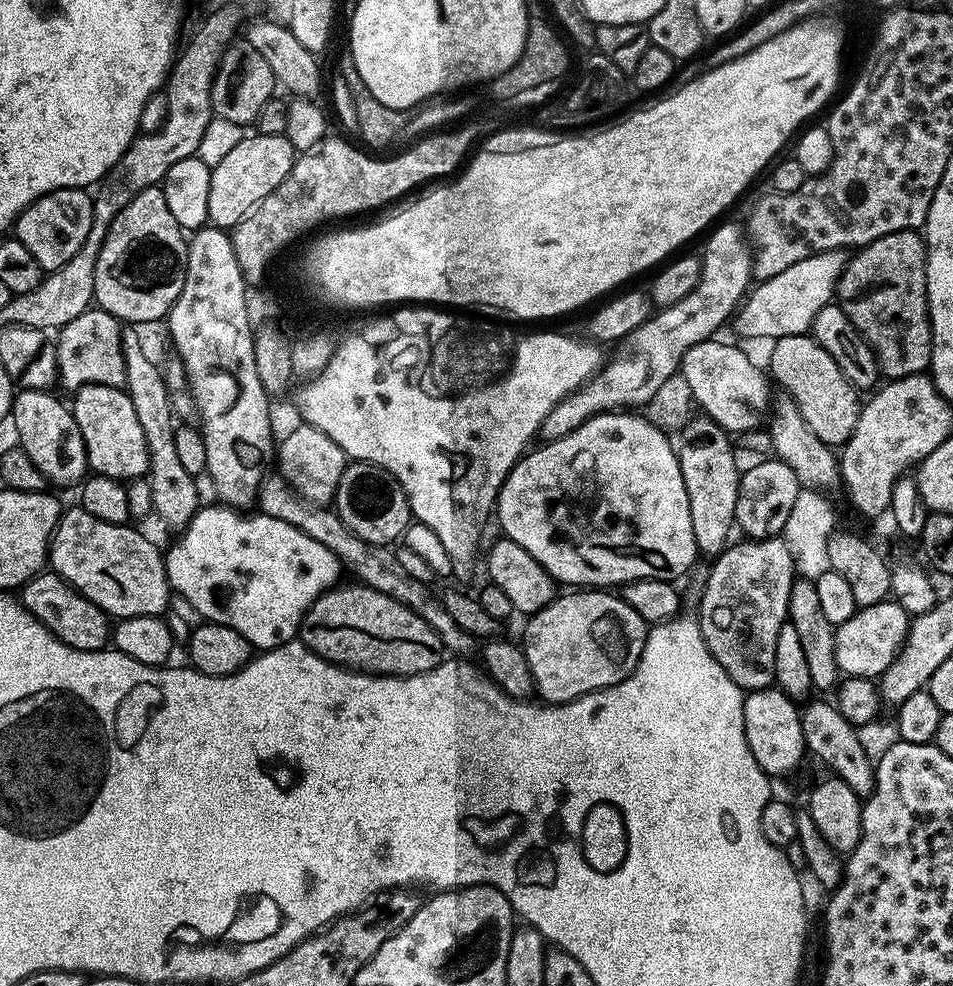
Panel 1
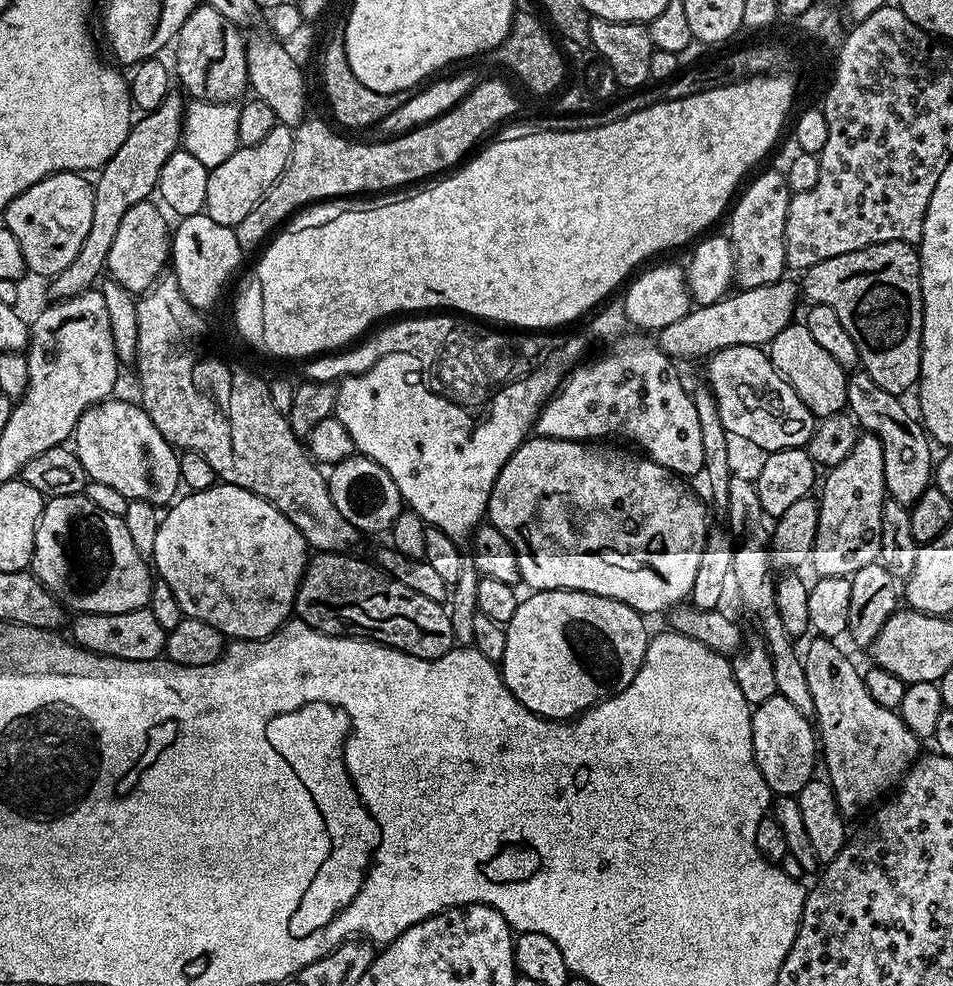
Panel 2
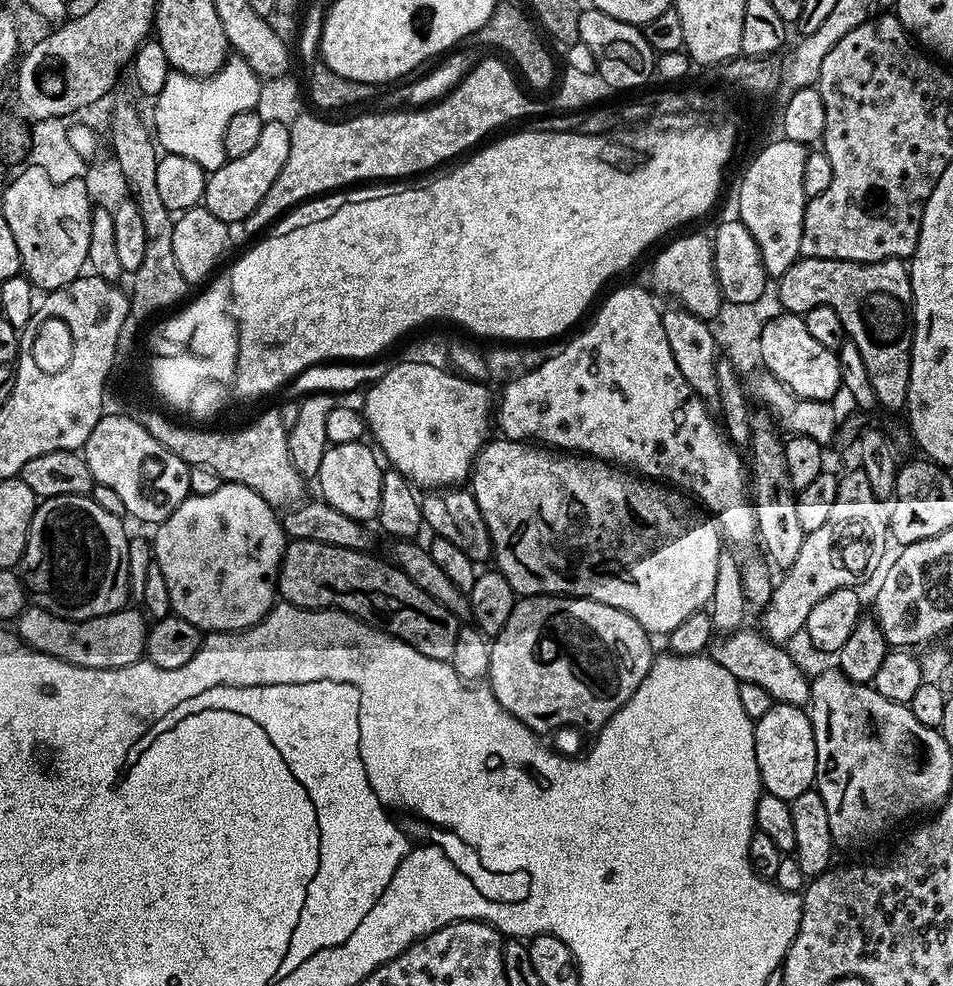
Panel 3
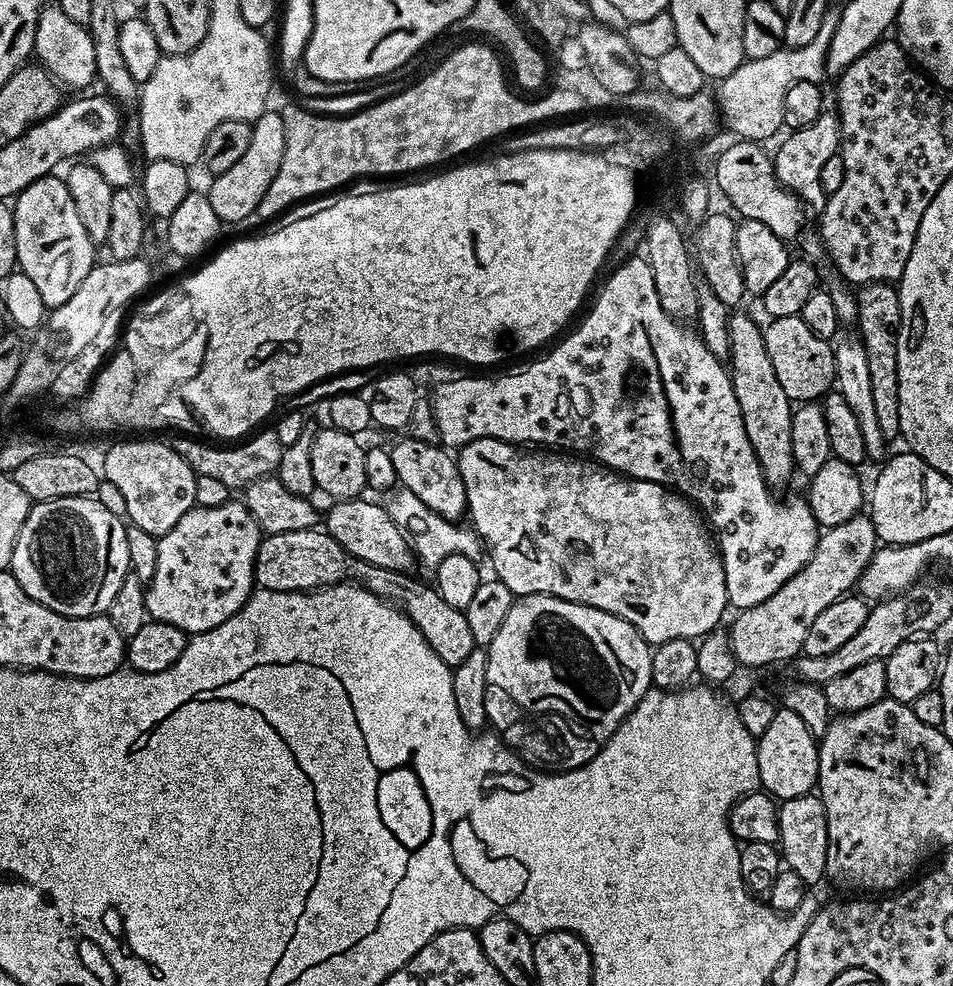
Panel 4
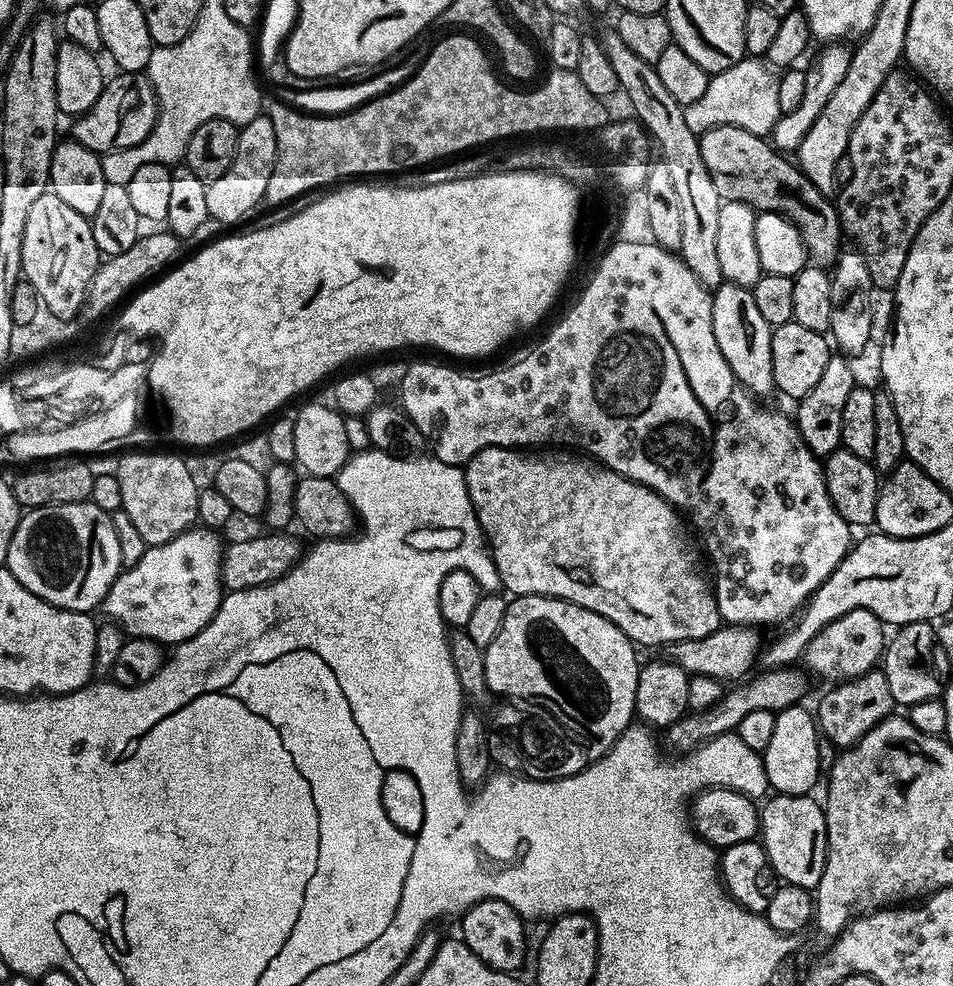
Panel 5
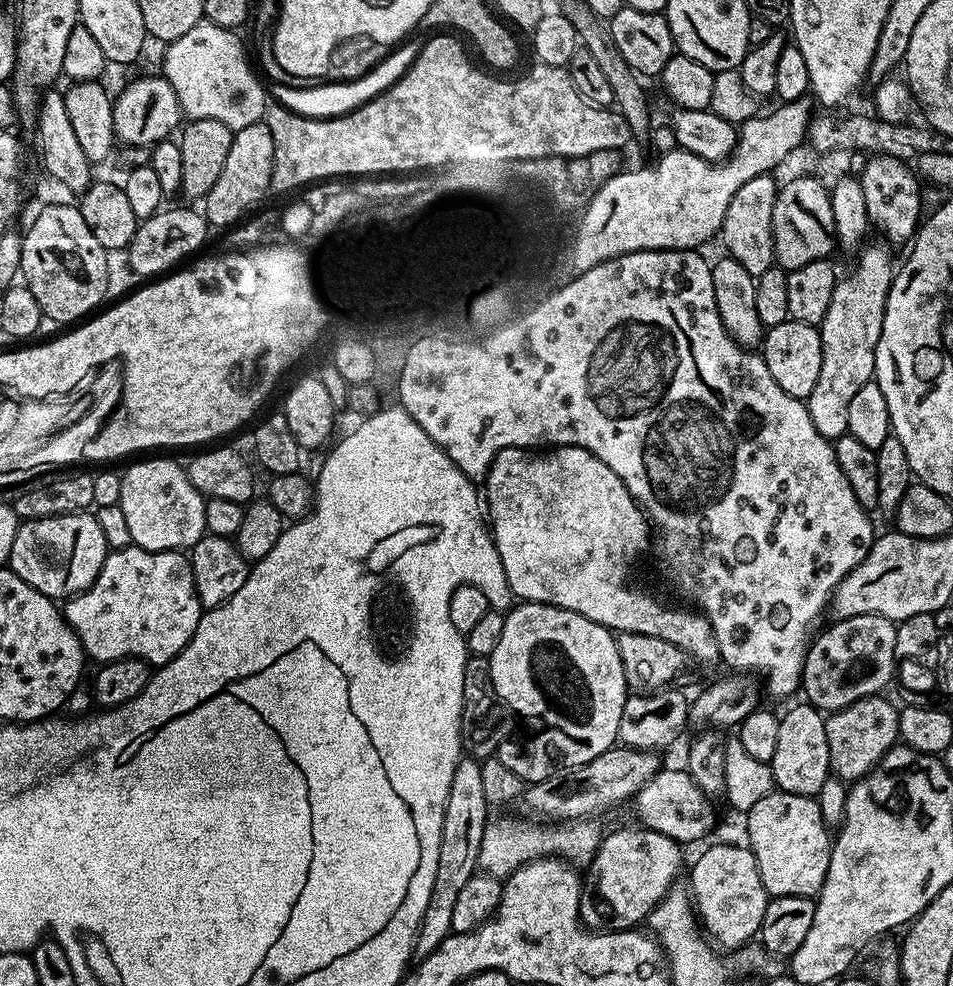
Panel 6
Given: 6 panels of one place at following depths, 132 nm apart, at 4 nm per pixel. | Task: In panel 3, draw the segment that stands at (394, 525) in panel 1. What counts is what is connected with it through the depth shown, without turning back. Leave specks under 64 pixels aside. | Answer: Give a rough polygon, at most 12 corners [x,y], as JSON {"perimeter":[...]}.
{"perimeter":[[364,440],[329,444],[315,483],[346,518],[377,519],[385,469]]}

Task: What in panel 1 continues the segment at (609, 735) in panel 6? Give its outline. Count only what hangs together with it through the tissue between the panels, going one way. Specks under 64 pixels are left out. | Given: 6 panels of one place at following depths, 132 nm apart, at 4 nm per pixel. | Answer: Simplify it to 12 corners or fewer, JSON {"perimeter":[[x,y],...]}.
{"perimeter":[[608,590],[557,595],[522,639],[535,695],[623,682],[649,625]]}

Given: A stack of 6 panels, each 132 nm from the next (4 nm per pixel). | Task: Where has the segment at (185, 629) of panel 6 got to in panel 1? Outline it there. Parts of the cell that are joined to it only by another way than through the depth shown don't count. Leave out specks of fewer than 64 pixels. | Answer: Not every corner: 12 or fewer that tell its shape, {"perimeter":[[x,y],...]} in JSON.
{"perimeter":[[215,503],[164,569],[253,649],[297,639],[337,587],[310,534]]}

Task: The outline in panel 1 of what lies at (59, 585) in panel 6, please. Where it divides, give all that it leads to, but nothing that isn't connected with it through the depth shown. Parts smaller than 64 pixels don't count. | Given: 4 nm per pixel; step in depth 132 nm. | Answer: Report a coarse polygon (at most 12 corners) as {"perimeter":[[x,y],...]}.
{"perimeter":[[63,513],[50,568],[109,617],[167,613],[165,553]]}

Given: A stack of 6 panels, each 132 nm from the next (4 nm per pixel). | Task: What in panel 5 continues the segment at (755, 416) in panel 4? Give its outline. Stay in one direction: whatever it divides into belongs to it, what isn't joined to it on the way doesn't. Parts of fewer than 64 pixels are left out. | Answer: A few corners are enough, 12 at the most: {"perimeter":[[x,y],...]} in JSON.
{"perimeter":[[752,289],[712,292],[714,342],[734,378],[773,395],[773,325]]}

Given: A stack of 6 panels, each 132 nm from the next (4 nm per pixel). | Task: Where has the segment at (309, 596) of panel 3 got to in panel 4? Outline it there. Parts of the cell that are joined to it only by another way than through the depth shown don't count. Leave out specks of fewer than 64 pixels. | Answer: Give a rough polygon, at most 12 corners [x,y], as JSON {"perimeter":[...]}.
{"perimeter":[[319,527],[264,536],[257,589],[358,584],[406,613],[451,669],[478,647],[463,611],[354,558]]}

